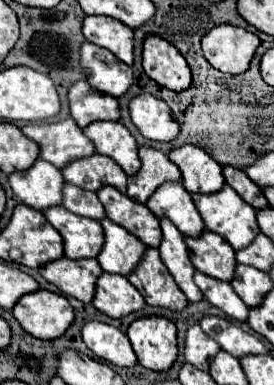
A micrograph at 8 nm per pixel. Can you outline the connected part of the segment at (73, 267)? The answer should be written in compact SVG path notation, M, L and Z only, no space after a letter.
M55 259L41 267L41 275L59 287L59 291L91 303L95 293L95 281L103 273L97 259Z

